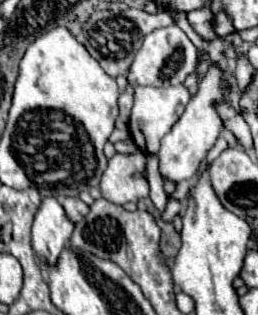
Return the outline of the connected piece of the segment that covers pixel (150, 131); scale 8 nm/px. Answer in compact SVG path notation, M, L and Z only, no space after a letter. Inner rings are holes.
M184 84L178 86L136 86L134 88L134 108L130 116L130 134L136 146L146 154L158 154L160 140L170 132L170 128L182 116L186 104L190 100L190 92Z

